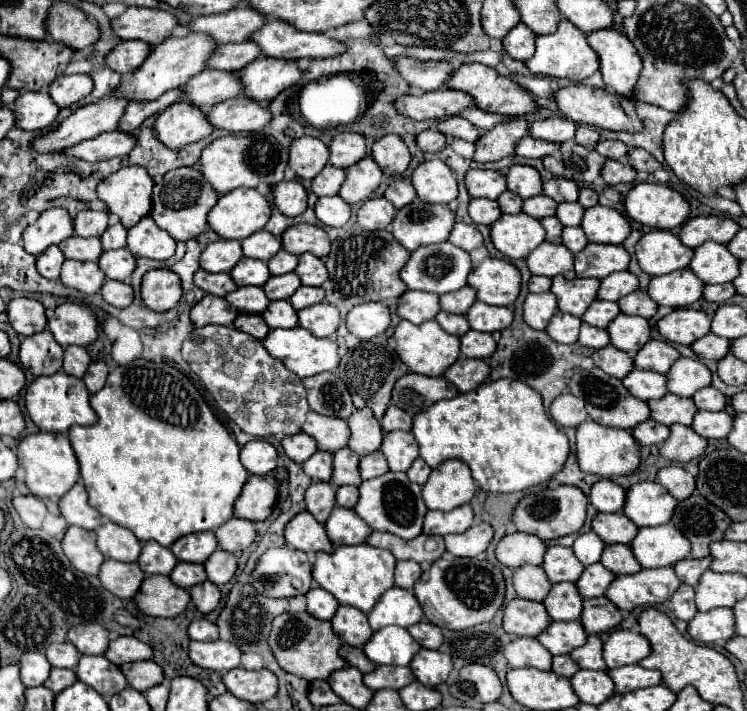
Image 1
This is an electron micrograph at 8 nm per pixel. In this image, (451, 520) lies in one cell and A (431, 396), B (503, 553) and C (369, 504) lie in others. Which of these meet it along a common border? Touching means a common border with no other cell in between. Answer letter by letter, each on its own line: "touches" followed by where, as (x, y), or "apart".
A: apart
B: apart
C: touches (423, 521)

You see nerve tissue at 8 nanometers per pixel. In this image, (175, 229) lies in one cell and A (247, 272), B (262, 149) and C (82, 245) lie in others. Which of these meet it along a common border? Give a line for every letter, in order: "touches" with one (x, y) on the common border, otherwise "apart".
A: apart
B: touches (208, 183)
C: apart

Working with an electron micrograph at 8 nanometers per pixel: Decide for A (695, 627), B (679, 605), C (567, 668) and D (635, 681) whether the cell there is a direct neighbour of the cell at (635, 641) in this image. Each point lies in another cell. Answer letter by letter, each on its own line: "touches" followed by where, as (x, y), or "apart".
A: apart
B: apart
C: apart
D: touches (622, 665)

